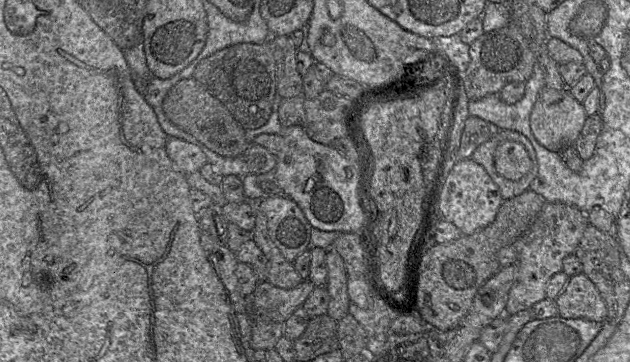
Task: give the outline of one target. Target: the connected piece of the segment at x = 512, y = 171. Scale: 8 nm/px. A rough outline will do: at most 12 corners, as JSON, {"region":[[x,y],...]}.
{"region":[[509,140],[496,147],[499,175],[520,180],[532,167],[525,147]]}

